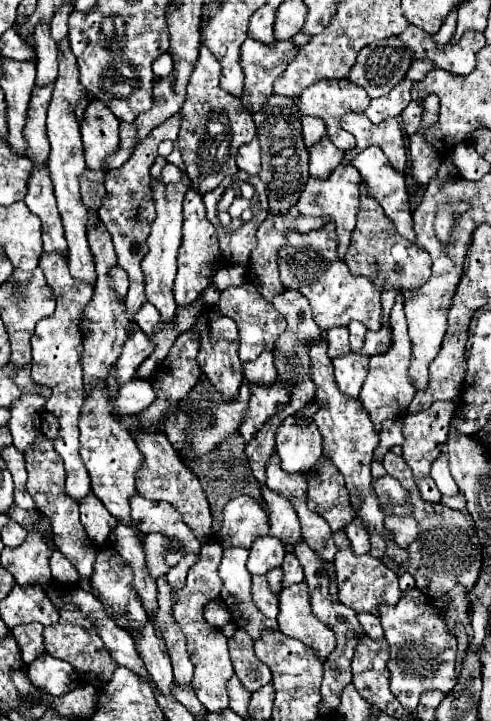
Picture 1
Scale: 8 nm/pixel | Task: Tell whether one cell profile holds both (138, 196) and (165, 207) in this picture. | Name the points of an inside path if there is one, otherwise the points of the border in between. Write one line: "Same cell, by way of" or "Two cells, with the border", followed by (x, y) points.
Two cells, with the border (145, 284), (141, 262), (143, 256), (147, 253), (146, 239), (147, 234), (150, 232), (151, 220), (155, 219), (155, 207), (151, 198), (152, 183)

